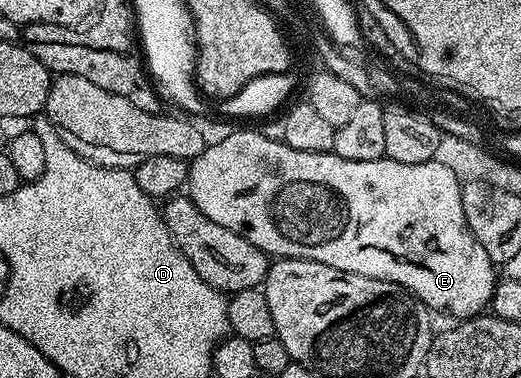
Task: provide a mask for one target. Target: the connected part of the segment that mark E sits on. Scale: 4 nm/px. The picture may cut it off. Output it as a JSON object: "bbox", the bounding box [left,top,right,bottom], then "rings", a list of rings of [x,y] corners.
{"bbox":[187,130,495,320],"rings":[[[237,130],[218,142],[210,141],[198,158],[189,162],[189,181],[187,183],[187,196],[203,212],[203,216],[215,220],[215,224],[223,224],[223,228],[231,228],[231,232],[239,232],[255,248],[263,253],[278,258],[302,258],[315,260],[319,264],[331,264],[331,268],[339,268],[339,272],[351,272],[359,276],[371,276],[375,280],[393,282],[409,291],[413,297],[429,307],[430,311],[442,310],[445,314],[454,314],[454,319],[464,320],[474,317],[486,309],[493,300],[493,287],[495,277],[493,270],[495,263],[483,252],[483,244],[475,240],[475,236],[467,228],[467,220],[463,216],[461,203],[461,188],[463,182],[457,178],[455,172],[435,161],[423,164],[399,164],[395,160],[383,157],[379,160],[343,160],[343,156],[335,153],[299,152],[291,148],[286,142],[276,137],[268,138],[257,130]]]}

